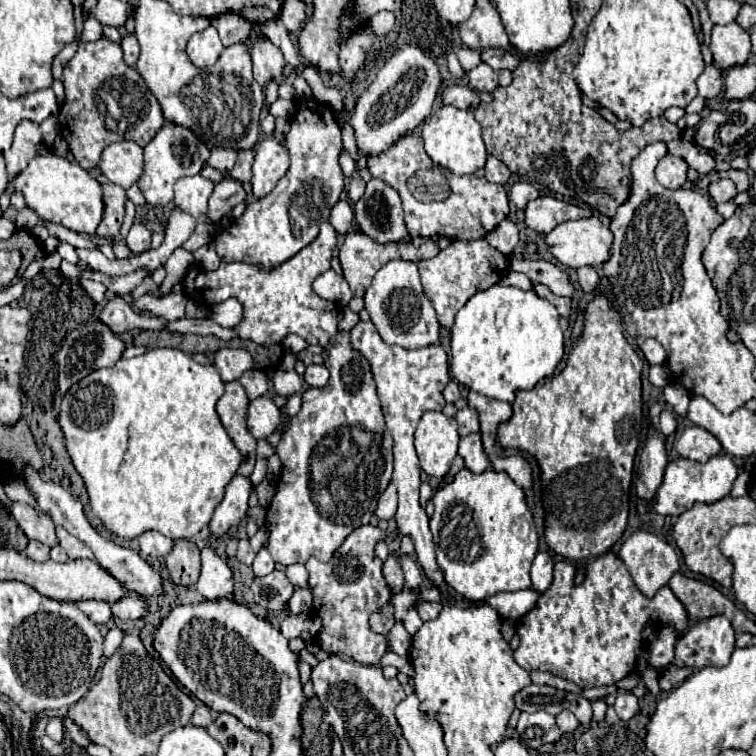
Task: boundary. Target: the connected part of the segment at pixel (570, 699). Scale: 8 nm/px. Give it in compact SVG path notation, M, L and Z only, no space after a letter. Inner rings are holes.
M528 685L526 689L518 691L514 695L514 705L522 713L534 713L534 711L546 711L552 715L558 715L560 711L568 709L576 715L576 719L582 725L592 723L592 701L584 699L582 695L556 689L550 685Z

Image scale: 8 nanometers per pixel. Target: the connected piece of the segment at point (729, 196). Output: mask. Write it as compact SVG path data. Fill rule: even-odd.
M716 179L708 185L710 197L714 199L714 203L726 203L732 201L736 197L736 187L730 179Z

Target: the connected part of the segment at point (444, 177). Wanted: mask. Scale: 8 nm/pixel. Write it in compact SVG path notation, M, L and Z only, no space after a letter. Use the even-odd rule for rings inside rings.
M416 133L402 135L386 153L370 155L368 171L400 193L410 239L438 235L450 241L478 241L508 217L508 197L502 185L488 183L484 177L454 175L442 169L426 155L424 141Z

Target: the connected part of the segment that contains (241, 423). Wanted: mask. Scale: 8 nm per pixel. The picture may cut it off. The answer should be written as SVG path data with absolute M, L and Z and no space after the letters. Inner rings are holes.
M238 381L226 383L226 393L220 397L216 411L222 419L224 429L232 437L236 449L242 453L244 461L238 469L240 475L250 475L256 463L256 439L246 427L246 413L248 413L248 397L246 391Z

